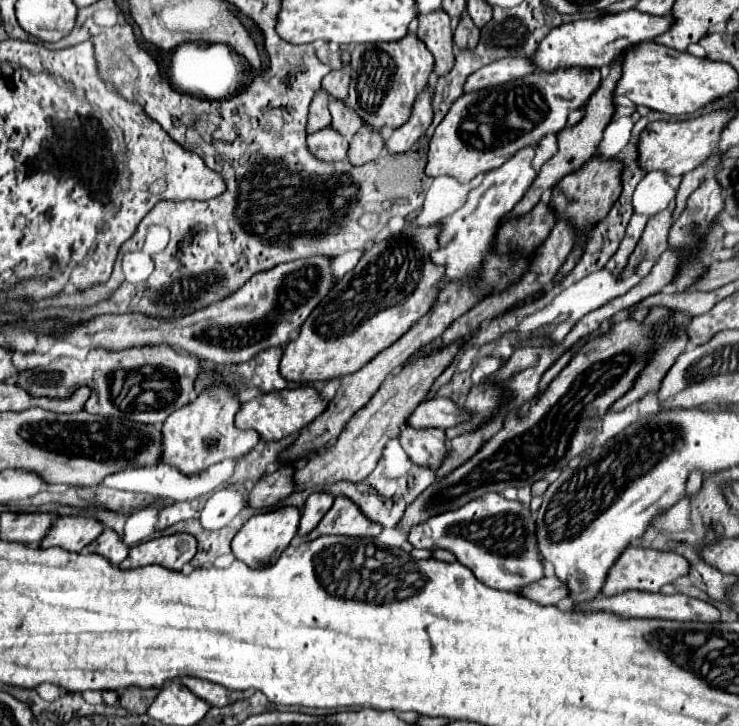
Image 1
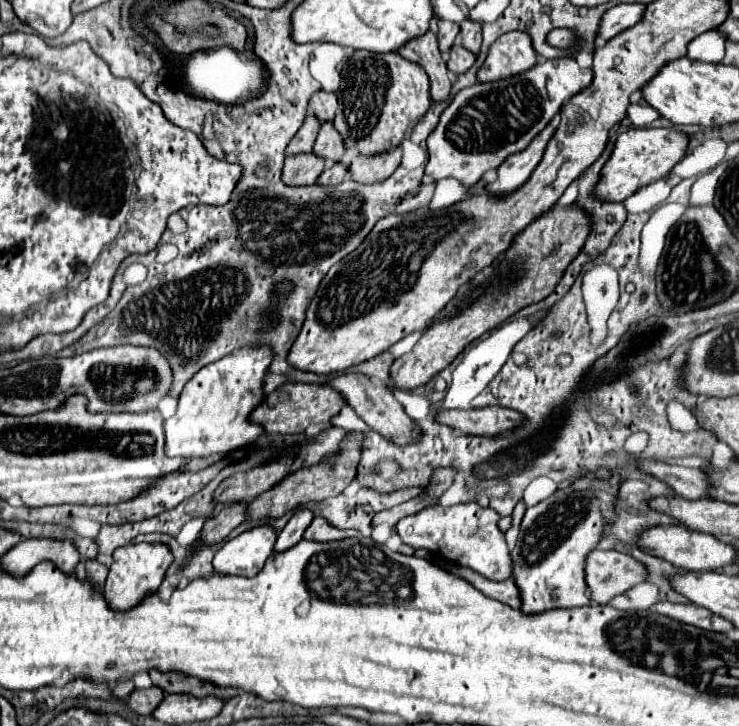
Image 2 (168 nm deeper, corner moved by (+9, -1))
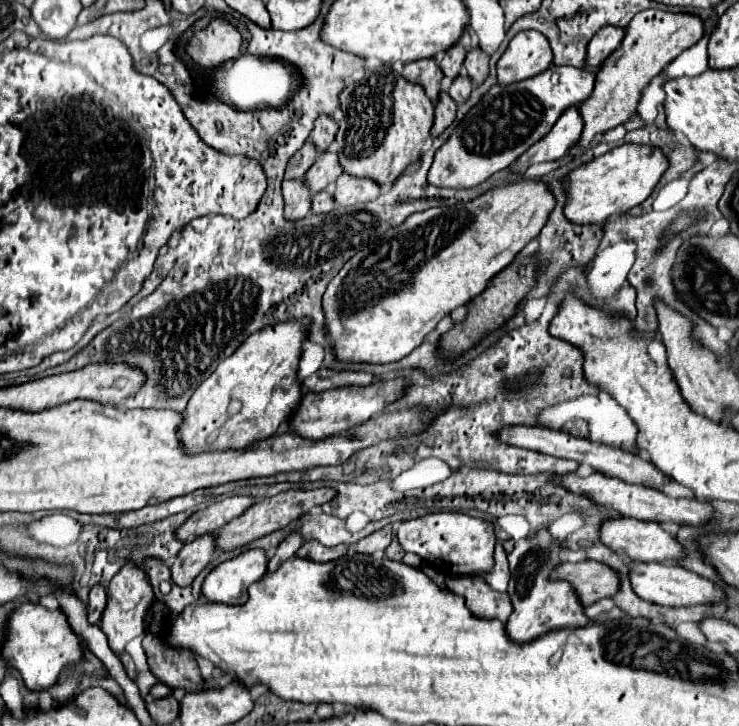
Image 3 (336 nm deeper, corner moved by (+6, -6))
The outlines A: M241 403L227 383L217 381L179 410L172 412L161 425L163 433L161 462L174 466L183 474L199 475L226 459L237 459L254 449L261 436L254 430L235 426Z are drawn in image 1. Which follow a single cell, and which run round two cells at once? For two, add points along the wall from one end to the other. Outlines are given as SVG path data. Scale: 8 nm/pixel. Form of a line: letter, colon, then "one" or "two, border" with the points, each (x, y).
A: one

